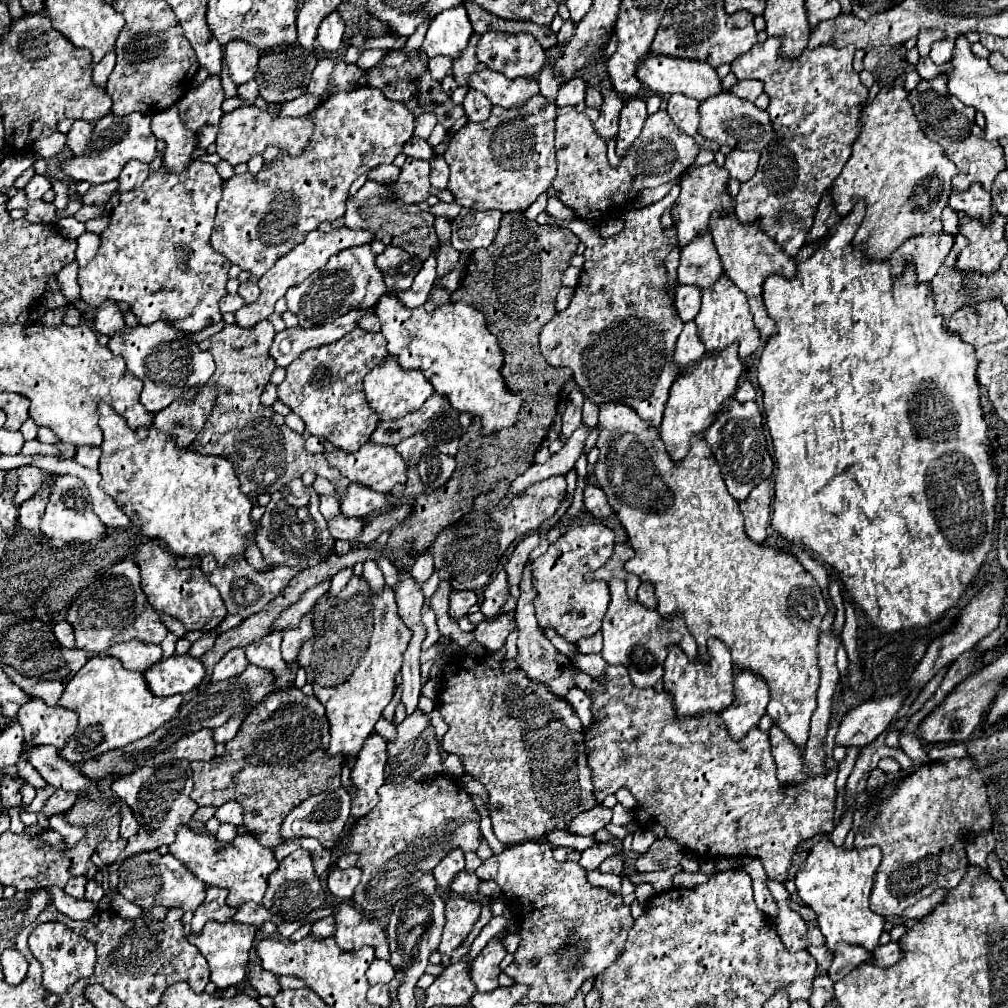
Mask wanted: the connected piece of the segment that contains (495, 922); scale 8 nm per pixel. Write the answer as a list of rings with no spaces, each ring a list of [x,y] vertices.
[[[493,916],[483,927],[480,934],[471,945],[471,959],[475,959],[483,947],[498,933],[507,926],[507,920],[504,916]]]

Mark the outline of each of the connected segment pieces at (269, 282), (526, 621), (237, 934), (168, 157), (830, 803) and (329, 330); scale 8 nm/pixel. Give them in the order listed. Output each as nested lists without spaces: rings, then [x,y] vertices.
[[[341,227],[341,229],[333,229],[329,233],[323,233],[323,231],[313,231],[305,237],[305,241],[297,247],[293,247],[287,255],[283,255],[271,269],[269,273],[265,273],[261,279],[259,279],[259,289],[261,289],[261,295],[259,295],[259,301],[255,303],[247,303],[243,305],[237,313],[235,313],[235,323],[243,329],[251,329],[253,325],[257,325],[259,321],[267,319],[271,313],[273,313],[273,307],[275,303],[285,297],[287,289],[289,287],[295,287],[299,283],[303,283],[311,273],[323,269],[329,261],[331,255],[343,251],[343,249],[349,249],[349,247],[357,247],[357,245],[365,245],[365,243],[371,243],[375,237],[369,233],[369,231],[359,231],[359,229],[349,229],[349,227]]]
[[[527,561],[527,567],[523,571],[523,579],[519,583],[519,591],[521,591],[521,597],[517,601],[517,611],[515,611],[515,621],[519,625],[519,641],[517,641],[517,657],[511,659],[511,661],[505,661],[505,665],[511,665],[511,667],[519,667],[527,673],[529,679],[533,681],[541,681],[545,683],[555,695],[559,697],[565,697],[567,689],[575,685],[575,673],[573,673],[573,665],[571,661],[567,659],[567,655],[559,653],[553,643],[541,633],[541,627],[537,625],[537,619],[535,619],[535,613],[533,613],[533,587],[531,587],[531,561]]]
[[[207,921],[201,933],[195,933],[189,937],[189,941],[203,953],[203,957],[209,963],[211,969],[211,981],[217,983],[217,987],[227,989],[245,979],[245,955],[253,947],[257,929],[253,925],[241,925],[235,921],[229,923],[217,923],[217,921]]]
[[[173,105],[161,113],[155,113],[151,119],[151,131],[167,143],[163,167],[177,175],[183,173],[191,163],[193,149],[197,147],[197,135],[183,125],[177,107]]]
[[[617,665],[617,667],[607,667],[607,673],[605,673],[605,683],[603,683],[605,691],[599,693],[599,691],[591,691],[587,693],[591,697],[591,713],[593,713],[593,727],[591,731],[585,733],[585,751],[587,751],[587,761],[589,761],[589,769],[591,769],[591,781],[593,781],[593,795],[597,799],[597,803],[601,803],[607,795],[615,793],[617,789],[621,787],[627,787],[633,797],[637,799],[637,809],[635,809],[635,819],[637,823],[643,827],[643,829],[649,829],[655,833],[655,837],[663,839],[673,839],[675,843],[679,843],[685,851],[691,851],[695,853],[697,857],[757,857],[763,861],[763,867],[769,875],[769,879],[773,881],[781,881],[785,883],[787,877],[789,877],[789,867],[793,863],[793,855],[797,853],[797,847],[801,843],[805,843],[807,839],[815,837],[817,833],[833,833],[835,829],[835,779],[837,779],[837,761],[833,759],[833,737],[837,733],[837,725],[841,723],[841,717],[849,711],[849,707],[839,699],[837,703],[837,711],[831,715],[831,721],[829,721],[829,733],[827,733],[827,739],[825,739],[825,765],[827,765],[827,773],[821,773],[821,777],[811,777],[809,781],[805,781],[805,785],[801,785],[801,789],[793,789],[791,785],[781,785],[777,781],[777,767],[775,760],[771,753],[771,745],[769,742],[769,735],[765,731],[761,731],[757,725],[741,739],[741,741],[733,741],[729,737],[729,731],[725,729],[723,721],[721,721],[721,715],[719,713],[701,713],[697,717],[677,717],[677,713],[673,713],[673,697],[669,697],[669,693],[661,691],[657,693],[653,687],[645,687],[645,689],[637,689],[631,679],[629,679],[629,673],[625,667]]]
[[[351,311],[351,313],[335,319],[329,325],[321,325],[321,327],[313,327],[313,329],[301,329],[301,327],[285,329],[275,335],[269,357],[275,359],[277,367],[287,367],[307,349],[317,349],[321,345],[333,343],[333,341],[341,339],[343,335],[347,335],[351,329],[357,327],[355,323],[363,313],[367,313],[367,311]]]

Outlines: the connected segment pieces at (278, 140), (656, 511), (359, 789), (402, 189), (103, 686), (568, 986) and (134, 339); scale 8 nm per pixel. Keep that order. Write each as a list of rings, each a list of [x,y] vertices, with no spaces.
[[[241,107],[221,117],[215,145],[217,145],[217,155],[221,159],[229,161],[231,165],[239,165],[239,163],[247,163],[253,155],[263,153],[267,145],[275,145],[287,151],[291,157],[297,157],[303,151],[303,147],[309,143],[311,133],[313,133],[313,121],[309,119],[309,115],[293,119],[293,117],[271,115],[257,107]]]
[[[623,403],[599,405],[597,427],[599,461],[595,463],[595,477],[635,549],[635,557],[625,563],[625,569],[639,575],[641,581],[651,581],[655,585],[655,597],[659,601],[657,611],[661,615],[667,617],[677,609],[683,613],[685,623],[697,641],[701,661],[709,659],[707,639],[717,637],[731,651],[733,665],[759,673],[771,691],[771,719],[797,747],[805,747],[811,711],[817,707],[817,633],[821,619],[827,613],[817,581],[803,569],[793,553],[759,545],[747,537],[739,503],[729,495],[717,459],[703,437],[695,437],[689,455],[675,463],[665,451],[659,431]]]
[[[373,733],[373,735],[369,735],[365,739],[365,745],[357,755],[357,763],[355,763],[353,771],[351,771],[351,793],[353,793],[353,797],[351,797],[351,819],[353,821],[365,817],[379,801],[377,789],[385,781],[385,773],[383,773],[385,763],[387,763],[387,751],[385,749],[387,749],[387,739],[381,737],[379,733]]]
[[[409,157],[401,167],[401,175],[395,185],[387,183],[387,187],[395,193],[397,199],[405,203],[423,203],[429,197],[429,163],[421,159]]]
[[[91,657],[85,667],[69,681],[59,699],[61,707],[67,707],[79,715],[79,725],[65,743],[65,747],[59,751],[59,755],[69,763],[79,763],[105,751],[121,749],[141,737],[147,737],[149,733],[177,717],[181,701],[183,695],[153,695],[145,683],[143,673],[125,669],[115,657]]]
[[[525,841],[521,845],[511,845],[501,855],[493,855],[491,859],[483,861],[475,873],[479,879],[493,879],[501,887],[503,895],[509,897],[513,911],[523,919],[519,925],[519,949],[515,951],[513,963],[505,969],[505,973],[515,983],[529,985],[529,993],[521,997],[521,1003],[567,1005],[587,977],[599,975],[605,967],[615,963],[623,951],[627,933],[633,927],[633,917],[629,913],[629,907],[623,905],[623,897],[611,893],[605,887],[591,885],[585,877],[585,869],[579,863],[557,863],[553,859],[549,843]]]
[[[155,321],[153,325],[137,323],[135,327],[125,327],[121,333],[115,333],[109,339],[109,349],[115,355],[125,357],[131,373],[143,381],[139,401],[153,415],[171,405],[185,391],[205,385],[215,371],[213,355],[201,351],[199,345],[171,321]]]

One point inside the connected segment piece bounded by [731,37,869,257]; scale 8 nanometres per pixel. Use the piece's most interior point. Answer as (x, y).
(815, 100)

